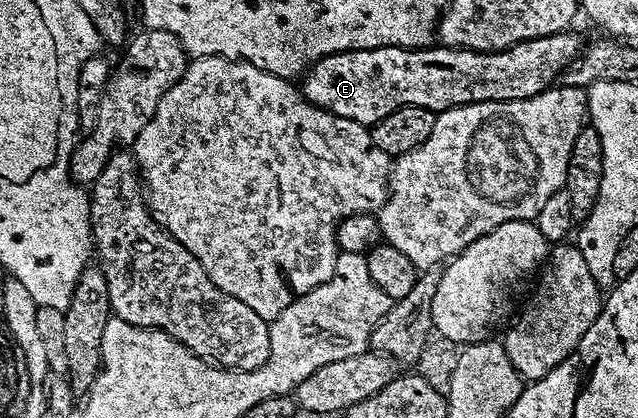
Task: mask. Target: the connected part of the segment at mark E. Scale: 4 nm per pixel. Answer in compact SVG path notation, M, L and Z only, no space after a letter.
M567 30L536 40L525 40L520 44L513 44L503 52L472 52L468 48L445 46L369 48L355 52L337 52L315 60L306 69L300 80L300 92L305 103L321 108L323 112L330 112L340 120L349 120L354 126L375 124L401 108L422 108L426 112L437 114L465 104L527 100L550 88L583 51L581 38L572 33L573 31Z

